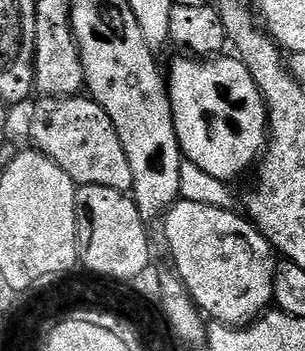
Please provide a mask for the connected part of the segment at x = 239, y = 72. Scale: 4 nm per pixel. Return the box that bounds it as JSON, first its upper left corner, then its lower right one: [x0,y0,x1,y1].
[166,55,268,183]

